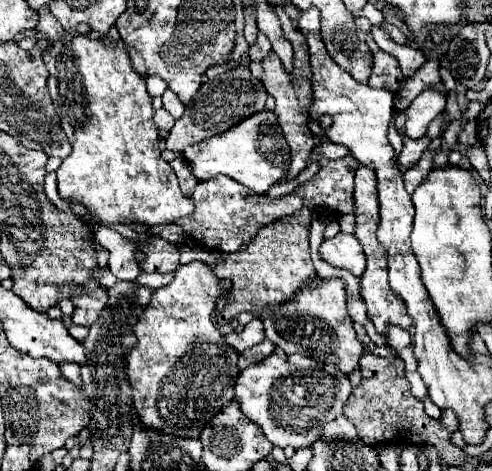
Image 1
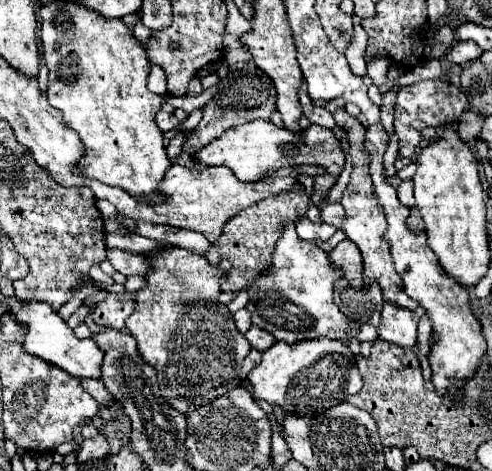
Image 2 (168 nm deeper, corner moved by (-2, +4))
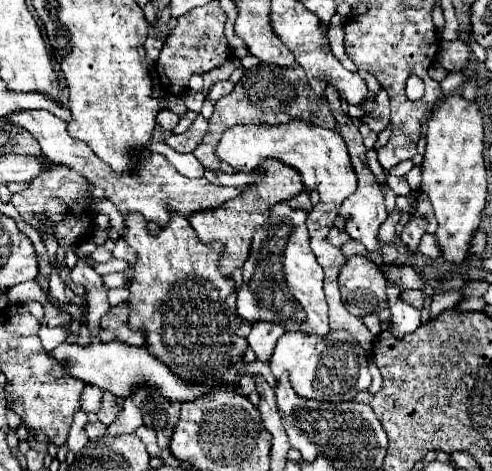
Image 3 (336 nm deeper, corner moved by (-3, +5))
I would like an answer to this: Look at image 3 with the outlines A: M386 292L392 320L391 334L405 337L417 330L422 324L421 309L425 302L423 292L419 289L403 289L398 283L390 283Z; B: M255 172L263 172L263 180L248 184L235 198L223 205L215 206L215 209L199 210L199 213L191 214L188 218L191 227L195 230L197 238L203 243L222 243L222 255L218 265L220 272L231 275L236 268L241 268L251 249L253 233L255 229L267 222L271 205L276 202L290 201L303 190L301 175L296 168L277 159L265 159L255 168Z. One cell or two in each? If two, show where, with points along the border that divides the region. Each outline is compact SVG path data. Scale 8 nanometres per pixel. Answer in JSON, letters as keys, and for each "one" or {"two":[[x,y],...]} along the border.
{"A":{"two":[[404,289],[401,292],[401,297],[407,303],[420,310]]},"B":"one"}

